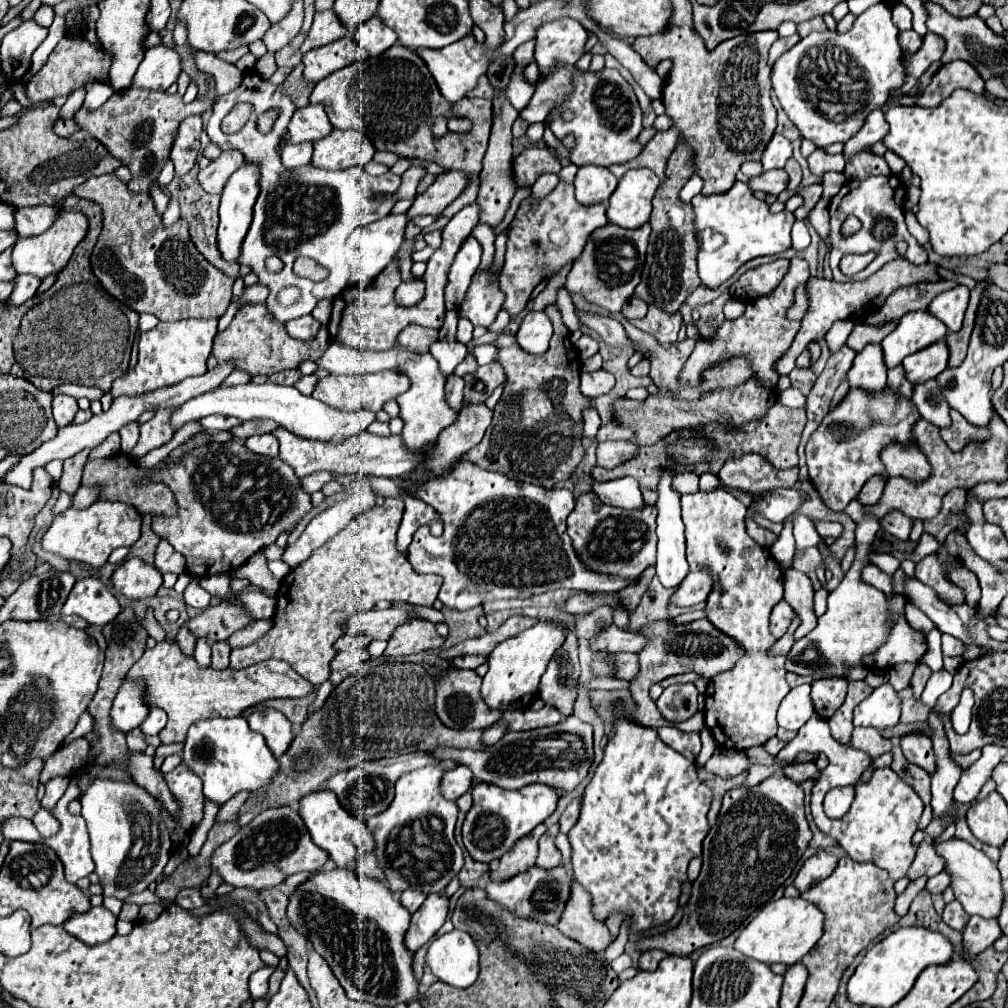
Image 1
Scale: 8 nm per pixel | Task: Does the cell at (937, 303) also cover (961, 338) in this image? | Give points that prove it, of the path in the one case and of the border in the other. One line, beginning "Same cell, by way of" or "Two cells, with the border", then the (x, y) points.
Two cells, with the border (948, 332), (959, 332), (961, 330), (963, 319), (966, 310), (968, 309), (971, 289)

